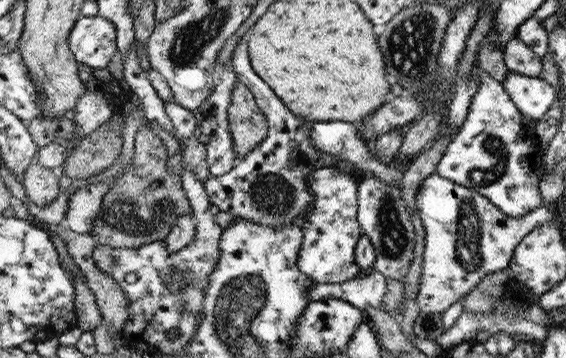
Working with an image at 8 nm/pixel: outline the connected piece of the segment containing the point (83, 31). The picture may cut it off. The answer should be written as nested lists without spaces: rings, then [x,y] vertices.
[[[82,16],[69,36],[78,64],[106,68],[117,50],[116,25],[103,16]]]

